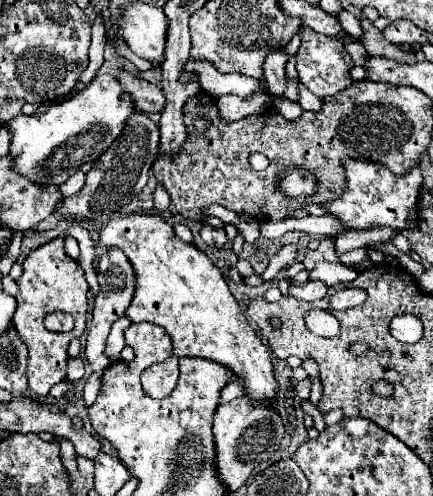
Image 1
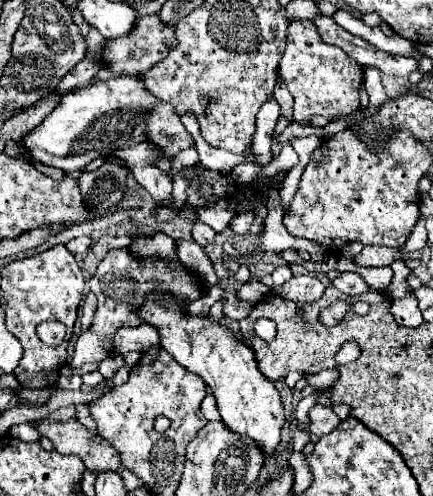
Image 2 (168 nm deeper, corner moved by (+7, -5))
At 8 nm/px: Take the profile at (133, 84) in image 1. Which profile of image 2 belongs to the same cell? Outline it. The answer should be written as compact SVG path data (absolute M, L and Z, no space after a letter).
M159 102L153 106L153 110L147 116L147 128L145 134L149 140L165 148L165 154L169 158L177 156L179 150L193 146L191 134L185 130L185 126L179 120L179 114L165 102Z

